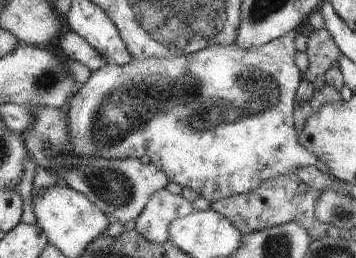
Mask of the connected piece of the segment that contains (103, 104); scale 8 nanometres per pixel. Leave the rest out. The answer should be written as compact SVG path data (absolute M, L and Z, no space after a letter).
M294 30L287 32L284 36L277 38L276 40L272 40L268 44L265 44L264 47L260 48L250 48L250 50L246 50L245 48L240 48L235 42L230 46L209 46L204 47L200 51L194 51L193 53L188 53L180 56L173 56L172 58L150 58L150 59L142 59L136 60L136 58L132 58L130 62L126 64L120 65L102 65L102 68L95 70L93 73L90 73L85 81L82 83L82 87L78 90L77 94L70 100L69 105L69 136L72 139L74 144L74 152L78 152L80 156L94 156L94 158L98 159L125 159L125 158L137 158L138 160L145 162L153 162L158 165L158 168L161 168L166 172L166 176L169 176L170 182L176 182L176 184L190 188L194 190L202 198L206 198L210 200L212 203L214 201L228 198L229 196L240 196L248 194L248 192L256 191L258 187L261 187L262 184L266 182L266 180L277 179L278 176L290 176L290 174L296 174L298 168L302 168L305 166L312 166L318 168L322 174L326 174L326 176L330 176L332 179L336 180L334 176L332 176L332 172L328 170L328 166L320 160L317 156L314 156L313 152L308 152L306 148L302 148L301 141L296 138L296 130L294 130L294 118L292 118L292 110L294 110L294 94L296 94L296 88L298 88L298 84L300 84L300 80L302 80L302 72L300 72L300 68L296 66L295 56L296 56L296 46L294 46L294 38L298 36L300 30Z

